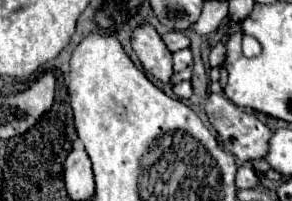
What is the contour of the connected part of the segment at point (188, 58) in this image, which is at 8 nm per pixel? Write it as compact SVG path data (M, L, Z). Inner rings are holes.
M185 47L185 49L177 51L177 53L173 53L173 69L175 71L183 71L189 65L193 65L193 51L191 51L191 47Z

